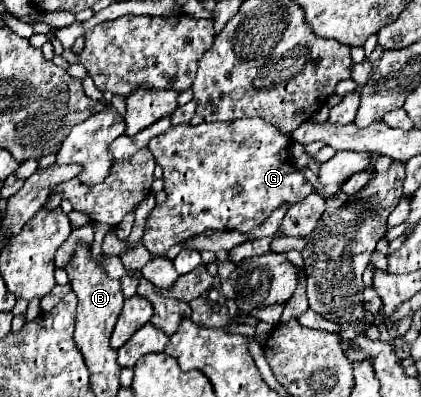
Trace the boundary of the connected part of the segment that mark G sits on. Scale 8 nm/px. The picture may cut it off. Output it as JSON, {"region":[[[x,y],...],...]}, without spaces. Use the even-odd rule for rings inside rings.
{"region":[[[242,118],[234,122],[204,122],[198,126],[192,124],[176,124],[170,126],[164,134],[154,136],[148,144],[154,154],[156,164],[164,170],[164,192],[168,200],[162,206],[152,210],[152,216],[146,224],[146,234],[142,244],[156,256],[166,256],[166,252],[196,234],[208,230],[238,230],[242,234],[252,232],[262,226],[266,218],[280,206],[296,204],[314,192],[312,184],[304,178],[304,174],[292,166],[288,158],[288,148],[292,138],[288,134],[278,132],[272,124],[260,118]]]}

